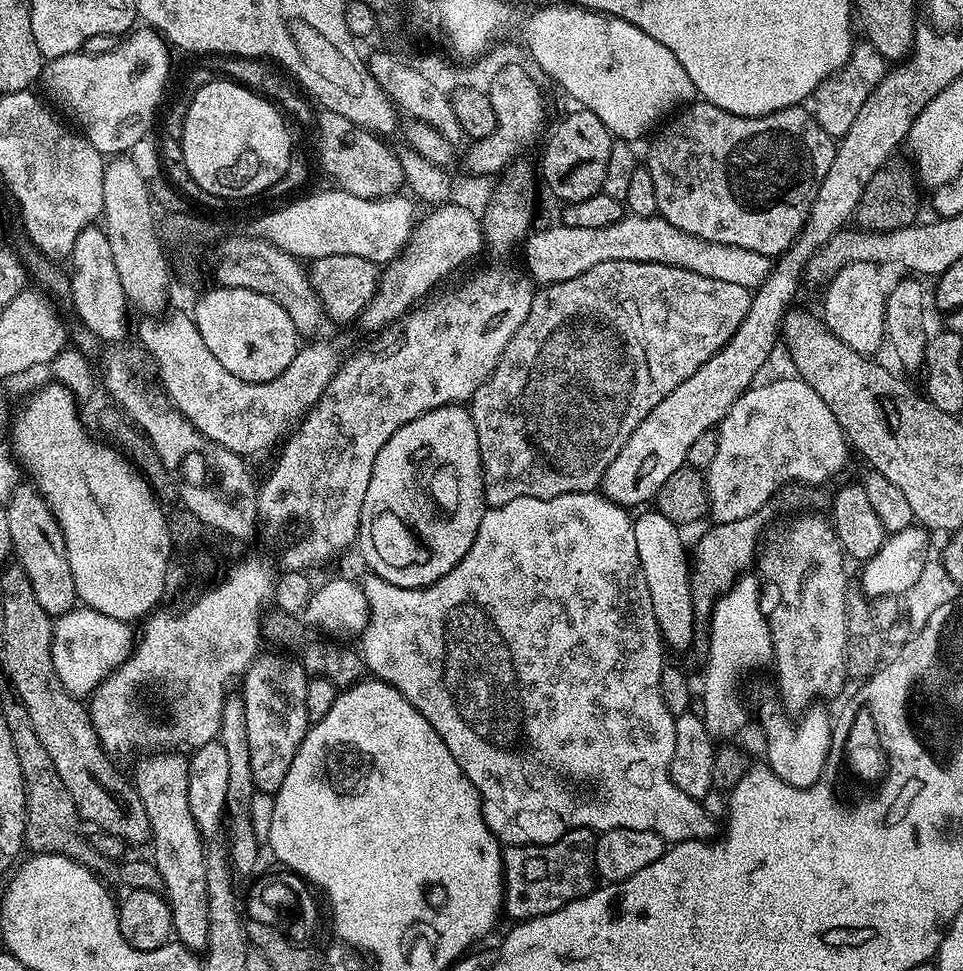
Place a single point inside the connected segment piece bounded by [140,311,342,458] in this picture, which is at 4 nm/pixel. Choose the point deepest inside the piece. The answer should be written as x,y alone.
246,417

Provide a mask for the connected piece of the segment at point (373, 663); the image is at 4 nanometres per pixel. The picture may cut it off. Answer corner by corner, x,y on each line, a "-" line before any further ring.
599,491
571,492
554,498
519,496
514,498
514,502
506,502
502,506
488,508
485,511
482,522
478,526
478,534
474,534
474,542
470,546
470,550
466,550
462,562
458,562
458,566
454,566
454,570
450,570
450,574
438,578
438,582
425,588
399,588
371,574
365,575
365,577
365,580
362,580
362,587
368,603
369,616
368,625
365,626
364,633
358,640
358,651
364,657
365,669
375,679
394,686
394,690
398,690
398,694
402,694
406,698
406,702
410,702
410,706
414,706
414,710
418,710
418,714
422,714
422,718
426,718
426,722
430,722
430,726
434,726
434,730
438,730
438,738
442,738
442,742
446,742
446,750
450,750
450,754
454,754
454,762
458,762
458,766
462,766
466,778
470,778
470,782
478,790
480,813
484,815
486,826
495,834
501,845
549,844
562,838
562,834
566,834
572,828
590,828
597,834
609,832
615,828
646,830
648,832
648,794
650,794
650,788
654,784
662,784
662,778
670,776
670,758
674,756
674,722
676,716
666,706
666,702
662,702
660,679
662,678
662,670
666,666
666,660
664,660
666,645
660,635
658,622
654,618
654,606
650,602
650,590
646,586
646,578
642,574
642,562
638,558
638,542
634,542
634,520
629,509
621,508
620,505
610,502

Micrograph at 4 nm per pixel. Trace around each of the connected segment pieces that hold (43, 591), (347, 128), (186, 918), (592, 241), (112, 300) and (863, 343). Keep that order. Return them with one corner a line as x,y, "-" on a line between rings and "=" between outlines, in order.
21,482
6,505
10,518
10,538
15,563
26,570
34,598
42,610
53,618
77,607
78,597
74,586
74,574
70,574
70,562
66,558
66,542
62,538
60,523
54,518
52,508
44,501
35,483
=
324,109
317,111
314,126
318,128
320,166
328,177
340,183
337,185
350,186
354,195
368,199
397,195
403,189
404,176
397,153
388,149
381,137
358,127
342,114
=
152,754
136,768
134,787
146,806
146,818
150,818
150,859
162,874
163,895
172,915
175,939
190,951
200,954
208,947
210,910
206,890
206,840
200,835
190,814
188,793
188,760
180,754
=
631,214
621,215
618,222
610,226
602,226
598,230
585,230
582,226
566,226
562,222
556,222
553,228
544,228
533,231
523,241
524,264
527,275
537,285
557,284
566,282
570,278
578,278
590,266
598,266
598,262
610,262
621,260
622,262
650,262
651,264
669,264
675,268
685,268
694,274
702,274
702,278
718,278
718,282
730,282
733,286
742,286
749,290
755,290
766,282
766,278
772,273
774,267
773,257
757,254
755,250
742,250
742,246
726,246
718,242
706,242
692,234
686,234
684,230
678,230
676,226
670,226
664,217
655,216
634,216
=
95,224
78,234
78,239
74,242
74,248
68,257
68,271
74,313
79,320
92,329
106,344
124,339
128,332
130,305
125,298
122,282
119,281
110,240
106,238
103,227
=
854,262
846,267
826,285
822,319
835,336
842,338
850,350
858,350
871,357
880,347
885,347
884,301
885,289
880,289
880,272
877,265
870,262

